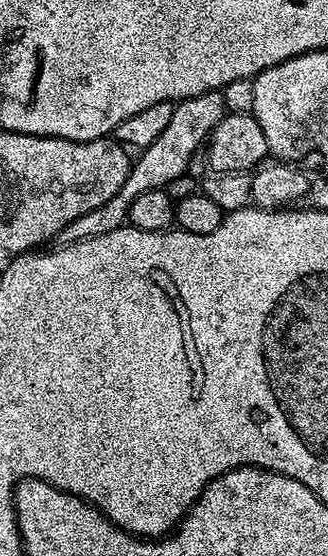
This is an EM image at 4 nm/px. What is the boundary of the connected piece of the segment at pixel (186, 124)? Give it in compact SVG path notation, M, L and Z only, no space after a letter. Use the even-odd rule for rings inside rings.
M223 91L207 92L189 100L179 101L173 107L166 130L162 130L162 134L158 134L158 138L154 138L154 142L150 142L150 146L143 148L135 157L126 182L122 182L122 190L118 190L118 194L114 194L110 202L98 206L98 210L90 210L90 214L82 218L74 218L70 226L60 231L59 243L72 244L75 240L94 238L98 234L110 234L110 230L125 227L129 223L128 215L134 202L150 190L167 189L168 184L174 183L191 166L196 151L199 148L201 151L205 147L208 137L212 135L218 122L224 120L225 115Z

